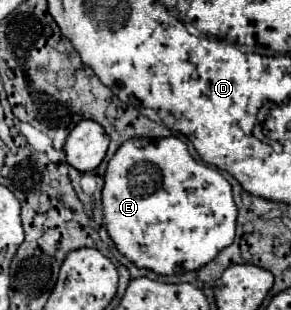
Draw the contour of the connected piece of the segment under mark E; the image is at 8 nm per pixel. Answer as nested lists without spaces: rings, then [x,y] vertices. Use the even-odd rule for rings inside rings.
[[[177,137],[125,141],[107,165],[101,202],[105,229],[117,249],[137,267],[151,269],[159,275],[199,269],[235,239],[237,207],[233,203],[229,181],[219,171],[197,163],[189,155],[187,145]]]

